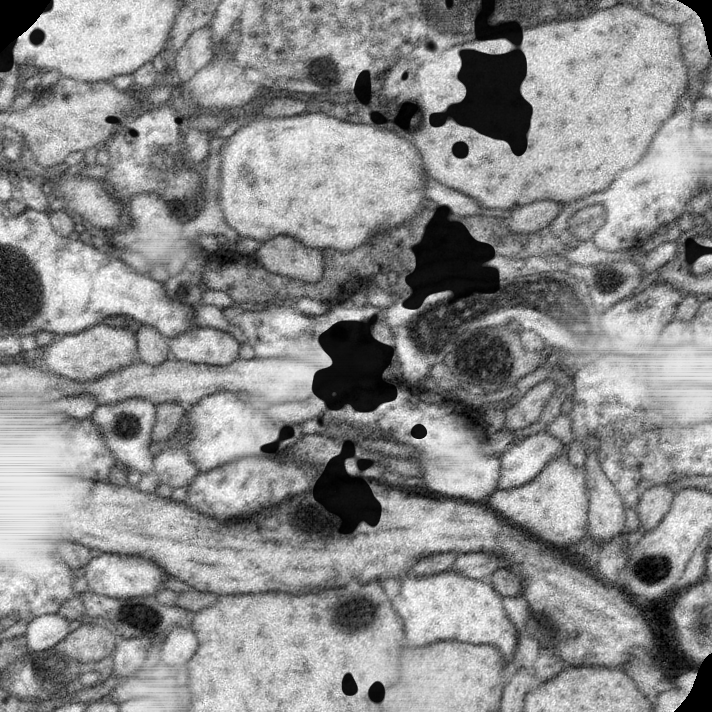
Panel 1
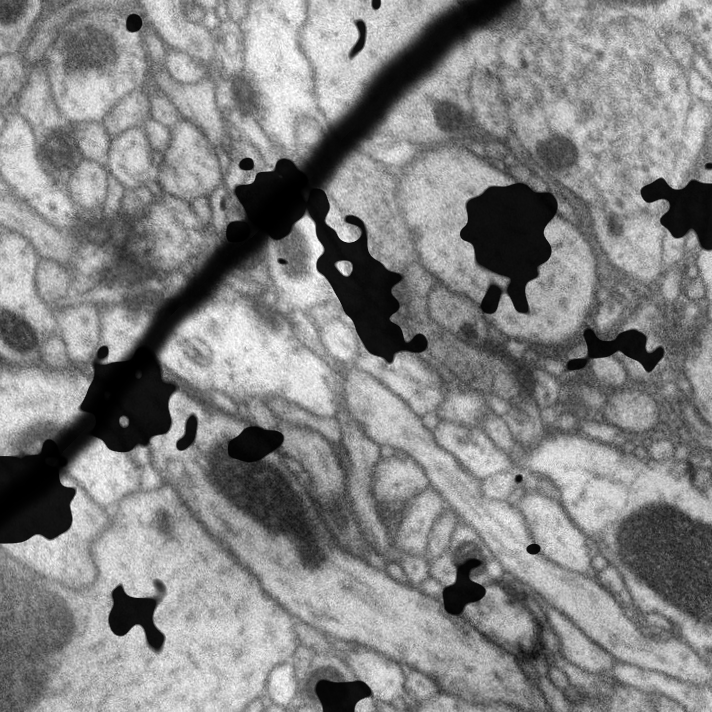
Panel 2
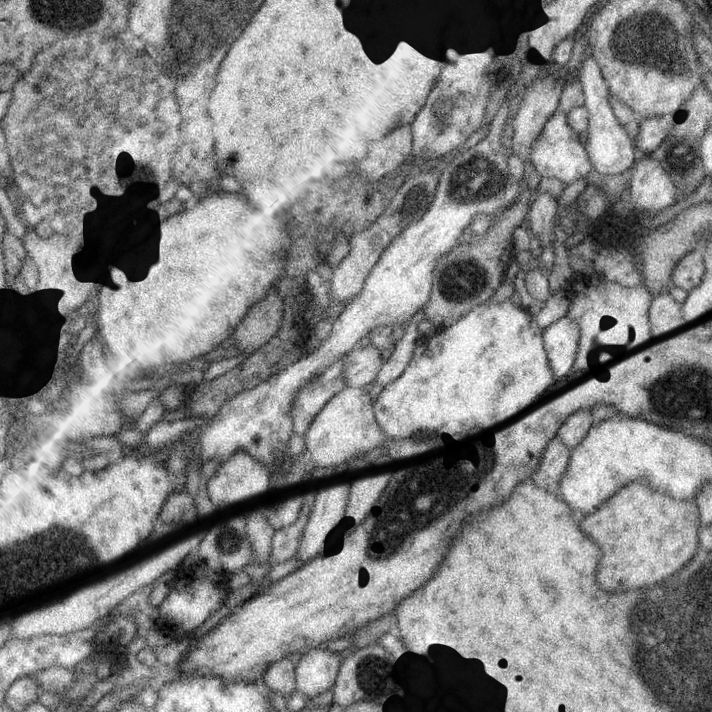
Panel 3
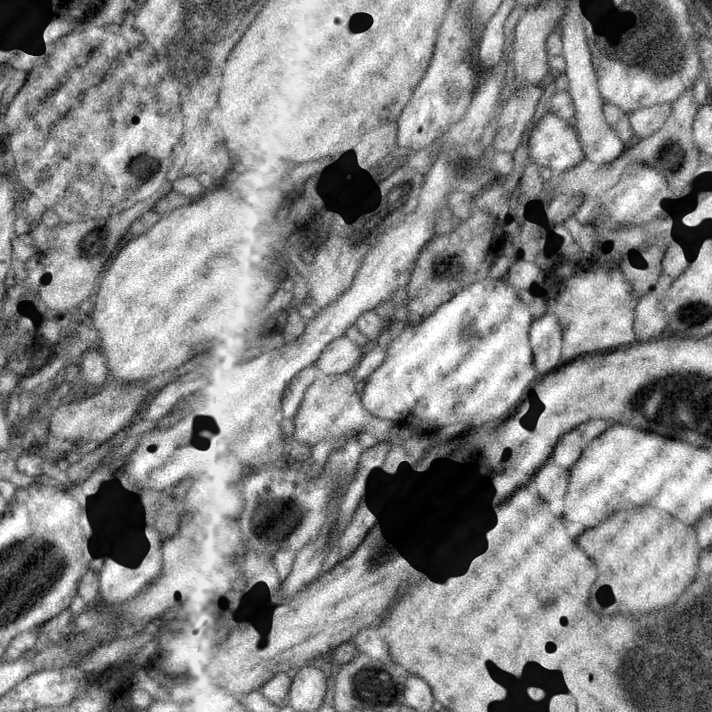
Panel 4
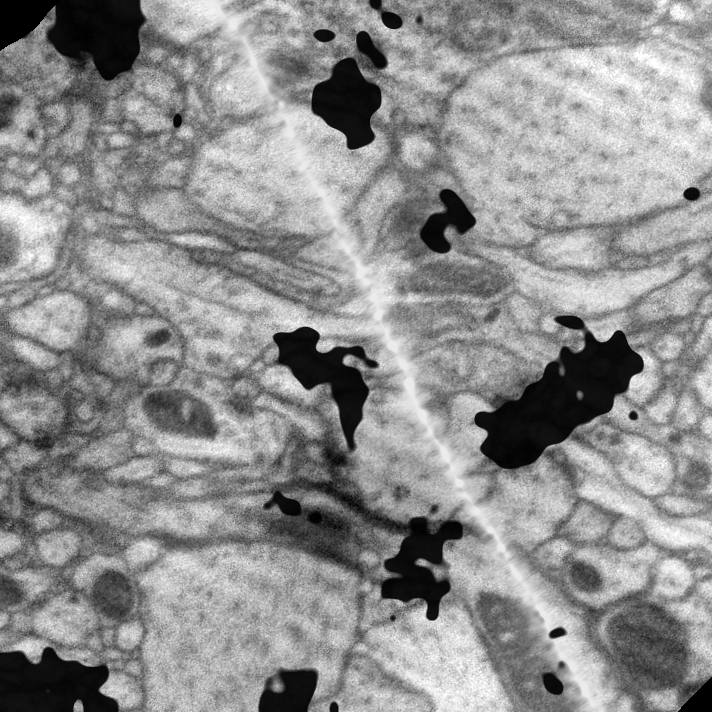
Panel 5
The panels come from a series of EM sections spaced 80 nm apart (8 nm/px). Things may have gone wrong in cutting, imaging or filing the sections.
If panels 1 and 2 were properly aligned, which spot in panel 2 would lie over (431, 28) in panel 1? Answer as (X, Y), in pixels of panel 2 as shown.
(494, 35)

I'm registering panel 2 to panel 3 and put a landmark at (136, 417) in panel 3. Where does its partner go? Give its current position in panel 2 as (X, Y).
(581, 404)

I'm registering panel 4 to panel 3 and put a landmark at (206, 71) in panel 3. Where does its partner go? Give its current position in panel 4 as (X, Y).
(211, 66)

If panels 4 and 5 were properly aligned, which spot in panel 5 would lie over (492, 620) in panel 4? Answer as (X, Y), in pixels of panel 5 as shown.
(238, 643)

